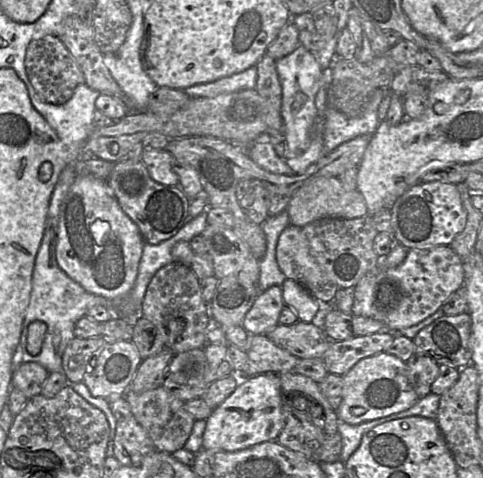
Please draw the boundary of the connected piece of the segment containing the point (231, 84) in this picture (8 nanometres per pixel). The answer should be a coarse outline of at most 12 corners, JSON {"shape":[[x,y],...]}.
{"shape":[[256,65],[183,91],[191,98],[255,89]]}

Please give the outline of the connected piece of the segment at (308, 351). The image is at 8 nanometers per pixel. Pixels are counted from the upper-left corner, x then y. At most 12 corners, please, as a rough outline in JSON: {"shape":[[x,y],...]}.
{"shape":[[317,320],[279,323],[265,335],[302,359],[331,343]]}

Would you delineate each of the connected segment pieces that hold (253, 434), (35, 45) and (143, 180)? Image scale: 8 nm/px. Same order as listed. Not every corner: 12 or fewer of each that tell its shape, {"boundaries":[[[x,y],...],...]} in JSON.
{"boundaries":[[[278,374],[241,379],[206,419],[202,448],[277,441]],[[55,35],[30,42],[25,68],[39,98],[65,104],[85,83]],[[141,160],[116,162],[106,181],[146,243],[188,221],[191,198],[155,182]]]}

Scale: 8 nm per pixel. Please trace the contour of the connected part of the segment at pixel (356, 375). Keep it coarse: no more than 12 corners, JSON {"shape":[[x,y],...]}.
{"shape":[[387,351],[343,375],[335,410],[351,425],[419,400],[407,363]]}

